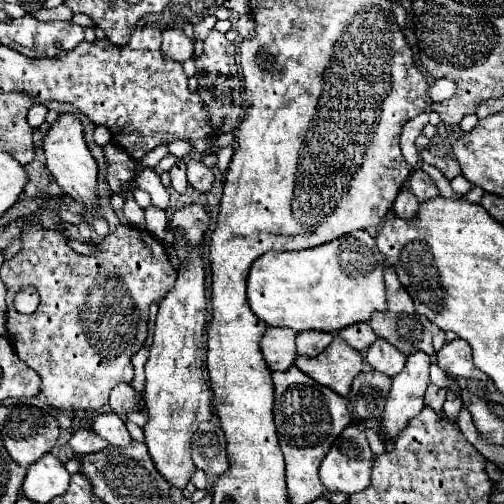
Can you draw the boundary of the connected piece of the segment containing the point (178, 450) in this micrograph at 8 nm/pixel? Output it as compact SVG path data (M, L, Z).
M185 205L173 213L169 221L173 227L175 243L173 247L179 253L181 269L177 273L175 287L167 293L167 297L159 305L153 345L149 351L149 359L145 363L145 411L147 425L145 445L153 459L155 469L169 481L171 487L185 489L191 475L195 473L195 465L191 459L191 437L201 421L209 421L211 411L211 389L203 373L205 347L203 347L203 329L207 323L207 299L205 299L205 269L203 259L195 251L195 243L201 243L209 215L203 205Z

